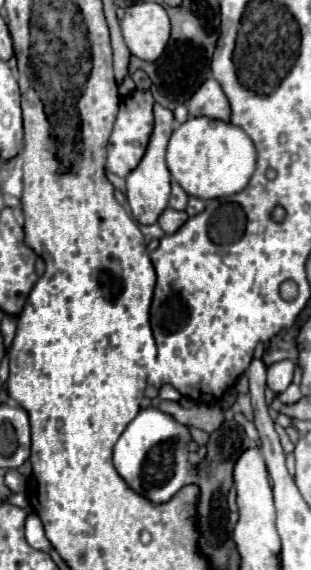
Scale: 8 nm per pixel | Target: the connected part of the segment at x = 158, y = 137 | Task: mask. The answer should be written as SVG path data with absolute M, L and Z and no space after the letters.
M155 103L153 113L155 113L155 129L151 135L147 153L143 155L137 169L133 169L127 175L127 193L125 193L131 215L141 225L157 223L159 215L165 211L165 207L169 203L169 193L171 193L171 175L169 175L169 169L165 165L165 149L167 149L167 141L173 133L173 113L165 107L161 107L159 103Z

